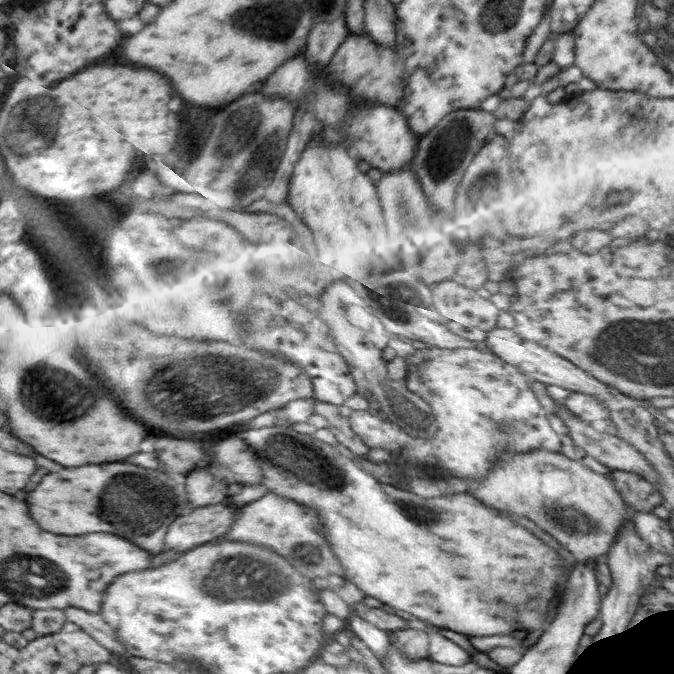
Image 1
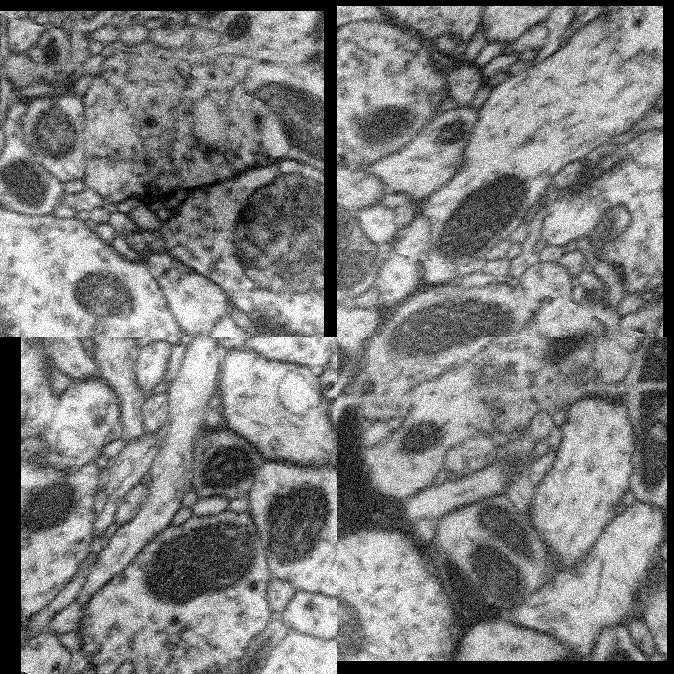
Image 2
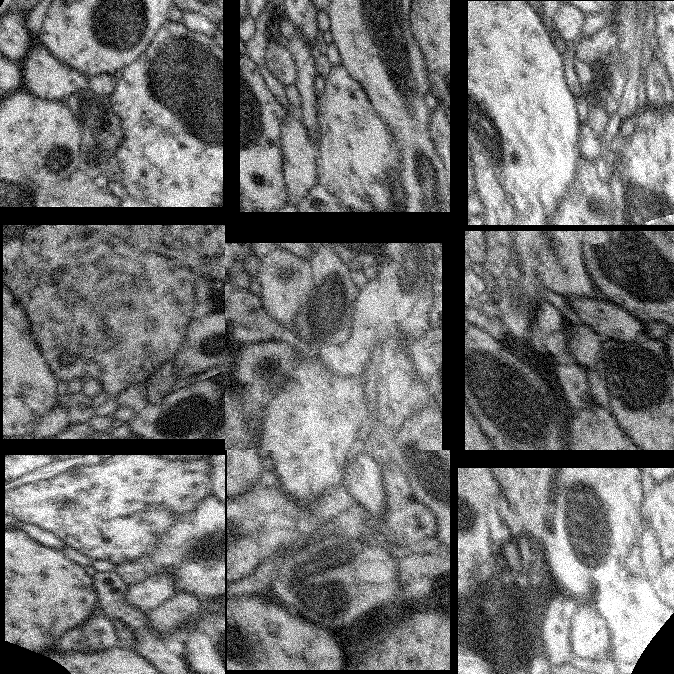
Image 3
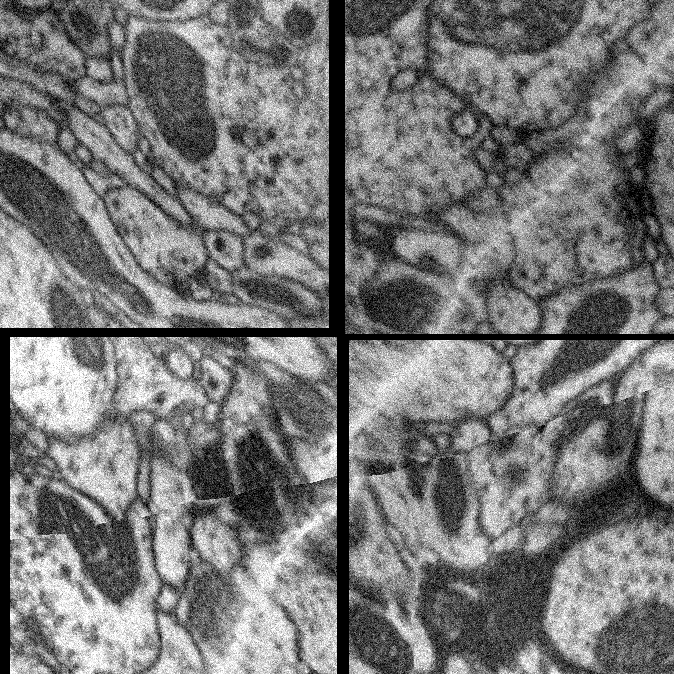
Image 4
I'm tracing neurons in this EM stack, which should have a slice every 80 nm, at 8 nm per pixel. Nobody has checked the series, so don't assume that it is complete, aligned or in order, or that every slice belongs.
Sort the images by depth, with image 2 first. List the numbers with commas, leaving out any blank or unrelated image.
2, 1, 3, 4

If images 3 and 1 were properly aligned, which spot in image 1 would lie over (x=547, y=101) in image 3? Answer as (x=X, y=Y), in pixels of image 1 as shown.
(x=406, y=585)

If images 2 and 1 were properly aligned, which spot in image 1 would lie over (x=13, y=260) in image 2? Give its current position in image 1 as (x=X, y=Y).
(x=425, y=72)

